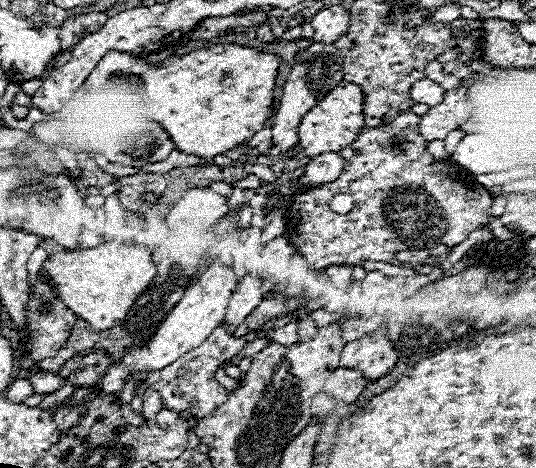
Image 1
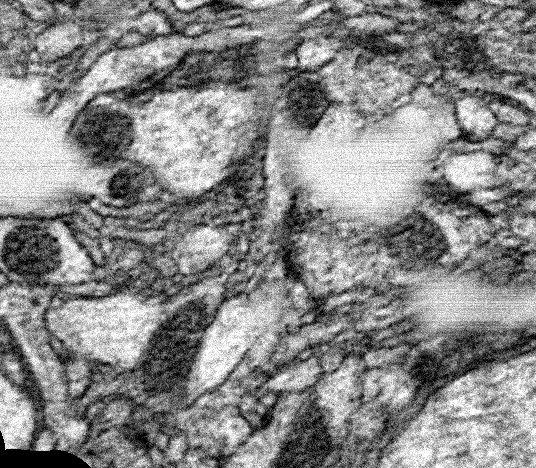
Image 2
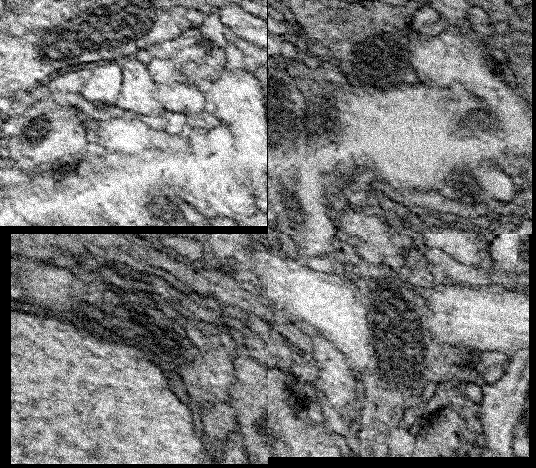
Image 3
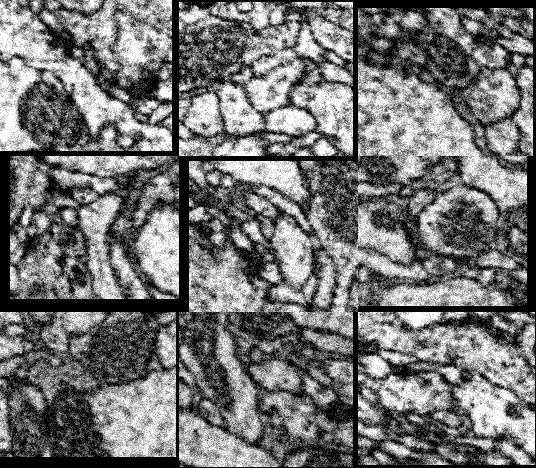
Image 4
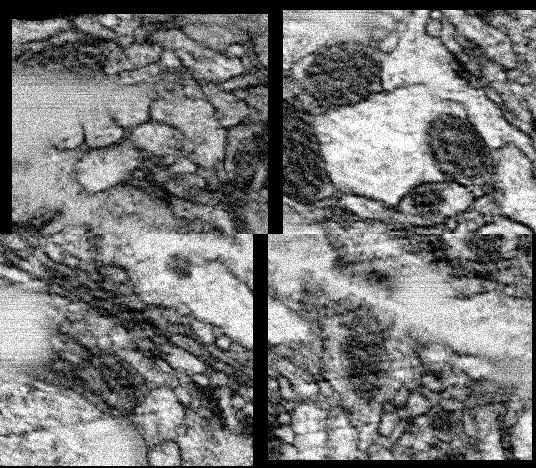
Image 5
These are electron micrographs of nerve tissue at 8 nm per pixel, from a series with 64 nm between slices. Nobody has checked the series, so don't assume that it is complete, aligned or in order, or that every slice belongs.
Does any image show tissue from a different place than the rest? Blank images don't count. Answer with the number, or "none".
none

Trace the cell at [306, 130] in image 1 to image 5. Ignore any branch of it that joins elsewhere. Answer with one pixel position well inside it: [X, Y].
[178, 100]

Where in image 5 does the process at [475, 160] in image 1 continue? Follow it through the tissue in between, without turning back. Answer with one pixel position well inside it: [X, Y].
[105, 168]

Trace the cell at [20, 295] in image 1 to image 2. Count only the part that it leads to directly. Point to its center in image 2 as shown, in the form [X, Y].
[23, 308]

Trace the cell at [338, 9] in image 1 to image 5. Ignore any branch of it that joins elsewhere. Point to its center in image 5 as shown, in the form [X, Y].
[215, 68]

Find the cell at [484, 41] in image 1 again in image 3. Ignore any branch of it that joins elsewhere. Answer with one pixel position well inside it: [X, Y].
[45, 13]

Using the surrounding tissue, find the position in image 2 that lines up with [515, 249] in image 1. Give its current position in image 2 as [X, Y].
[513, 265]

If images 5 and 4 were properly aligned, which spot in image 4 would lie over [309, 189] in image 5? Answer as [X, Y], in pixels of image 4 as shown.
[269, 324]

